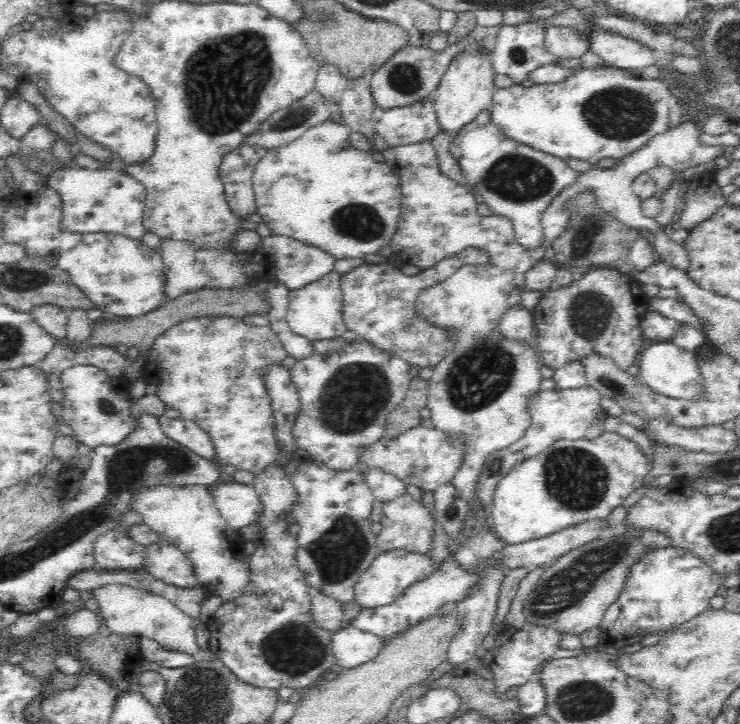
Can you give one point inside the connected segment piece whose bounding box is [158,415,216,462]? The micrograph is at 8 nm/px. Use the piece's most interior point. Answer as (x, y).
(186, 432)

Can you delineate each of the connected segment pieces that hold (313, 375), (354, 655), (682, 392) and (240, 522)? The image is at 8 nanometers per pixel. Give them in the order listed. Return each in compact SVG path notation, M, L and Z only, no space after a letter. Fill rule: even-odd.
M342 337L313 342L312 355L297 361L290 370L291 381L296 387L299 400L293 426L293 443L296 448L304 450L311 460L317 460L336 472L354 467L358 455L383 438L387 416L401 403L412 380L409 369L410 366L404 360L384 353L358 338L351 343Z
M352 624L334 631L331 649L336 671L347 671L372 660L385 642L379 636L364 632Z
M670 340L646 343L636 364L640 369L640 381L661 395L689 399L701 393L701 376L696 354L682 351Z
M220 482L213 491L215 507L232 531L238 532L258 521L262 503L253 483Z

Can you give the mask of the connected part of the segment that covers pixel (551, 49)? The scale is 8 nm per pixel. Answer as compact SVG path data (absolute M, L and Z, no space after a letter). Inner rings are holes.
M552 26L546 30L546 50L557 60L580 58L589 50L586 37L572 26Z

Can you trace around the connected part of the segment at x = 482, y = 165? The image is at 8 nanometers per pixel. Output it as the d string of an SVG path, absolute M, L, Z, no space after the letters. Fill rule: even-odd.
M488 108L474 122L466 124L452 140L450 153L466 175L467 189L486 203L492 213L510 220L516 242L527 249L538 248L543 242L541 218L544 211L564 188L578 182L580 172L568 168L558 157L508 138L492 118L491 108Z

